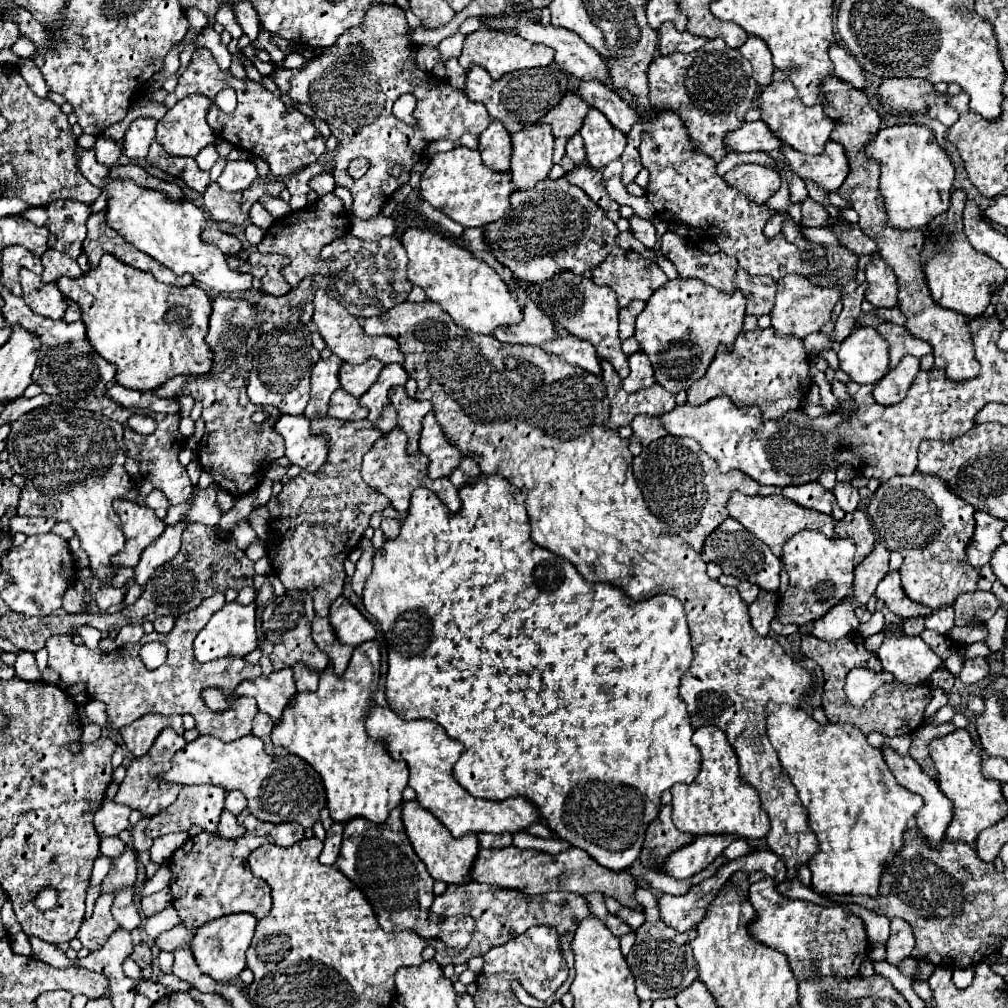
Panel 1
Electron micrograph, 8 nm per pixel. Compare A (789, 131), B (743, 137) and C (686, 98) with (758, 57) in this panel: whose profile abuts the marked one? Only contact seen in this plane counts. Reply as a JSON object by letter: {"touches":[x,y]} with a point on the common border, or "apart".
{"A":{"touches":[771,81]},"B":"apart","C":{"touches":[751,68]}}

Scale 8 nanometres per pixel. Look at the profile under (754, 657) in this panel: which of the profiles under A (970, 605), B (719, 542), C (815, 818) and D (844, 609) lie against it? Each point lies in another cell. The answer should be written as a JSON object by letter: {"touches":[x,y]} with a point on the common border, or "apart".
{"A":"apart","B":{"touches":[703,557]},"C":{"touches":[789,775]},"D":"apart"}

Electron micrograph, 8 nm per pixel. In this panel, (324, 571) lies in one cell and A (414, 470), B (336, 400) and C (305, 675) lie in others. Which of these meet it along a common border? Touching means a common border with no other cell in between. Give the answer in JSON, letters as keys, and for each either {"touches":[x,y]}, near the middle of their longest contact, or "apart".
{"A":{"touches":[360,469]},"B":{"touches":[339,418]},"C":"apart"}

